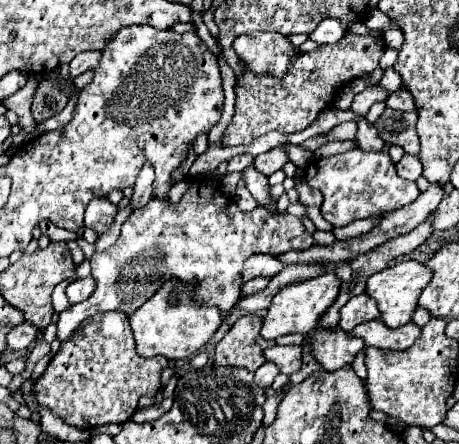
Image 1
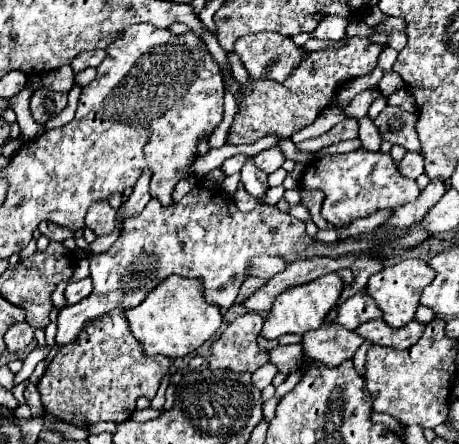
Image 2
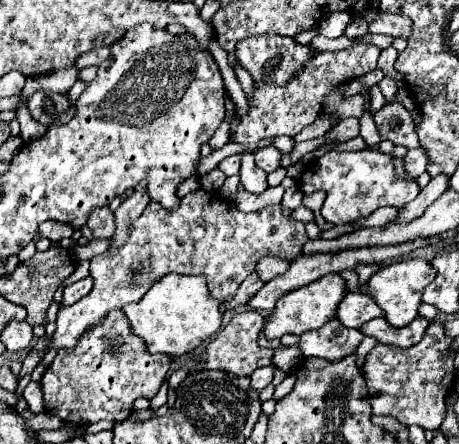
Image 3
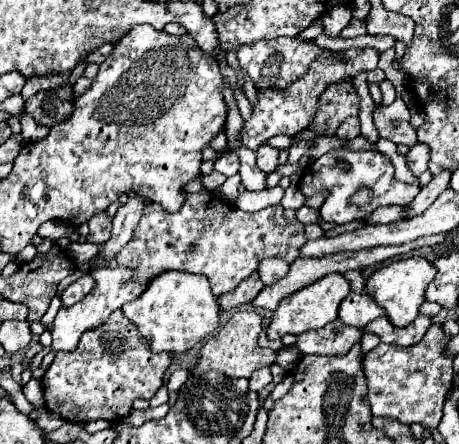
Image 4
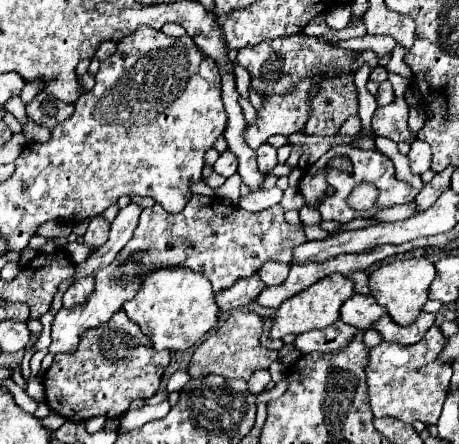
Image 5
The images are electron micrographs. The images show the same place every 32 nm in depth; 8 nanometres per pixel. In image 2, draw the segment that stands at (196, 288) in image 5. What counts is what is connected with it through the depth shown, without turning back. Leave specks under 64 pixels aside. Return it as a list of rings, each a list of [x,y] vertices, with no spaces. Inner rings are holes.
[[[170,276],[164,284],[156,286],[144,304],[126,312],[126,318],[146,356],[162,354],[168,358],[192,354],[206,340],[210,340],[222,324],[220,308],[214,304],[204,304],[204,296],[200,296],[200,280],[180,280],[180,276]]]

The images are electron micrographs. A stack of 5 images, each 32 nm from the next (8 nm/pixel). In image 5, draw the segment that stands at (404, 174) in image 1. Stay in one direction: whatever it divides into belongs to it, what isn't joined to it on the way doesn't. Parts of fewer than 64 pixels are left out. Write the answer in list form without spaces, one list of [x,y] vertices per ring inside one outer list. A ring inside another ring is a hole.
[[[422,140],[412,142],[412,148],[408,152],[408,160],[410,160],[412,174],[416,174],[416,176],[424,174],[430,168],[430,148],[428,148],[428,144],[424,144]]]

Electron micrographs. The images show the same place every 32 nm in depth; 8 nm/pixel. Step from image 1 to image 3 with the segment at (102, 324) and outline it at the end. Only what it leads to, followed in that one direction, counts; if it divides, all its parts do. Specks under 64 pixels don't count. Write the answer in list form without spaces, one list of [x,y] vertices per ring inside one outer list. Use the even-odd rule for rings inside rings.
[[[122,310],[110,312],[102,322],[88,328],[80,336],[80,342],[74,348],[58,350],[56,358],[44,372],[40,380],[44,406],[50,414],[58,416],[62,422],[74,424],[74,426],[86,426],[98,420],[112,420],[112,422],[124,422],[134,412],[134,400],[144,396],[152,400],[170,368],[170,356],[164,354],[148,354],[144,352],[144,342],[138,336],[132,336],[132,328],[128,324],[128,318]]]

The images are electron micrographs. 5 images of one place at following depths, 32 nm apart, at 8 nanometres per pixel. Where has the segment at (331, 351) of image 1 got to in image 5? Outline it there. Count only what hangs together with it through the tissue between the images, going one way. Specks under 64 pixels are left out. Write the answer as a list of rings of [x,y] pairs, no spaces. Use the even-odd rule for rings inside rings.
[[[336,320],[334,324],[330,324],[324,330],[316,330],[316,332],[304,332],[300,336],[296,336],[294,346],[302,352],[302,354],[310,354],[310,352],[324,352],[324,354],[332,354],[332,352],[340,352],[344,350],[354,338],[356,338],[358,330],[344,324],[342,320]]]

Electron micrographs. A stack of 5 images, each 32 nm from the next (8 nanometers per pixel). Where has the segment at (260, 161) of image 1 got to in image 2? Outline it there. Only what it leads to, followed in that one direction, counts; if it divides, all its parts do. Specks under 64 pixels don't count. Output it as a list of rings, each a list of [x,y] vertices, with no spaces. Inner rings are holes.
[[[274,146],[270,150],[264,150],[258,156],[254,156],[256,168],[260,168],[266,174],[272,174],[274,170],[278,170],[284,164],[284,160],[286,160],[286,156],[282,154],[282,150],[278,146]]]

